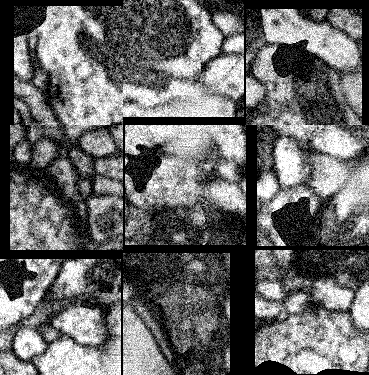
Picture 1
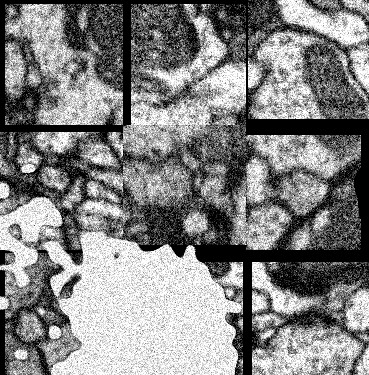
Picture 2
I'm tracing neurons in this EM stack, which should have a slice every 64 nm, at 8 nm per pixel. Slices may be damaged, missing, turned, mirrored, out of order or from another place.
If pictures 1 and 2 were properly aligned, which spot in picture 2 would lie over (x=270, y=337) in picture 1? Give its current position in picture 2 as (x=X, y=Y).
(x=264, y=349)

